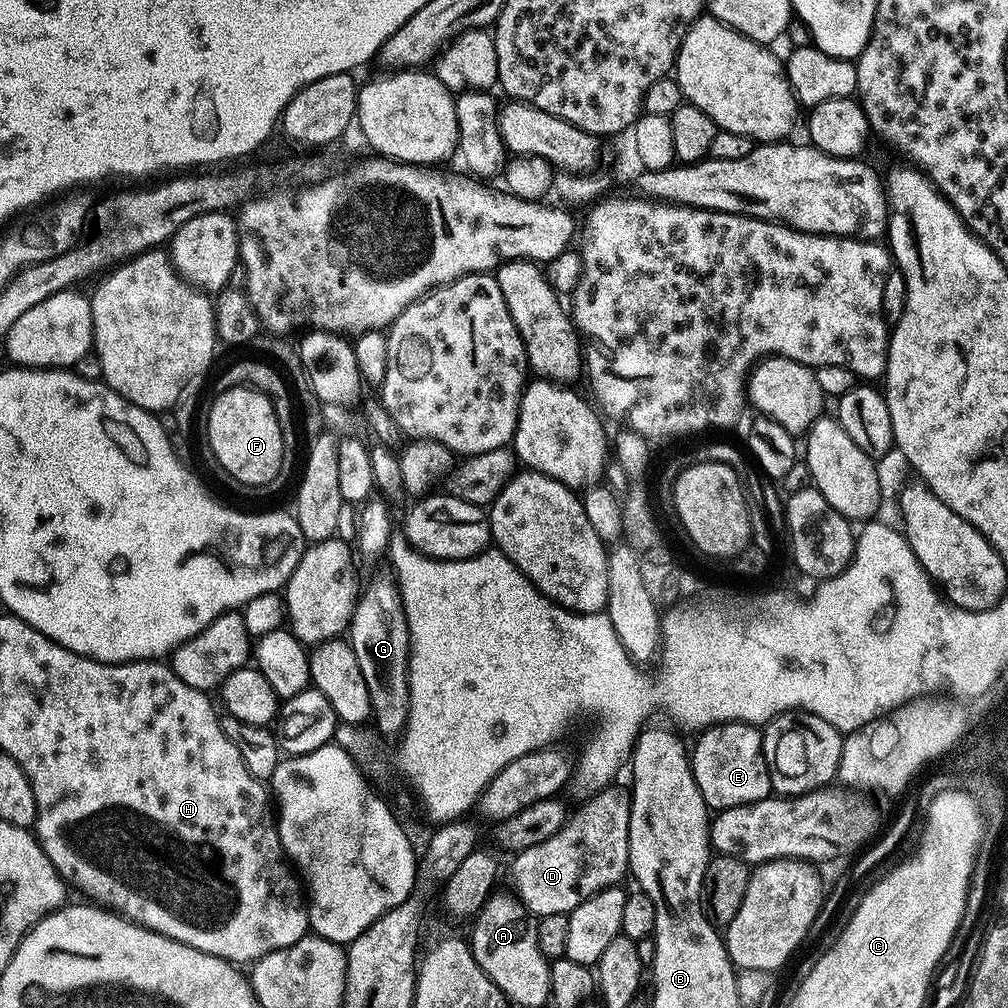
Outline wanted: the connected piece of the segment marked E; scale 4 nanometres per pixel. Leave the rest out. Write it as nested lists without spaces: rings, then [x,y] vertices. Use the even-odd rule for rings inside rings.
[[[739,722],[714,724],[697,736],[700,737],[696,740],[696,749],[693,752],[691,749],[690,763],[698,790],[709,809],[723,810],[769,799],[774,777],[764,761],[764,737],[757,725]]]

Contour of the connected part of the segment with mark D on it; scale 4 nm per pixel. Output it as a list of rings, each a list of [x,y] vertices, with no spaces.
[[[604,786],[576,813],[569,815],[556,833],[524,851],[517,851],[512,864],[515,893],[533,917],[569,913],[603,888],[621,883],[628,866],[628,835],[632,793],[627,787]]]

